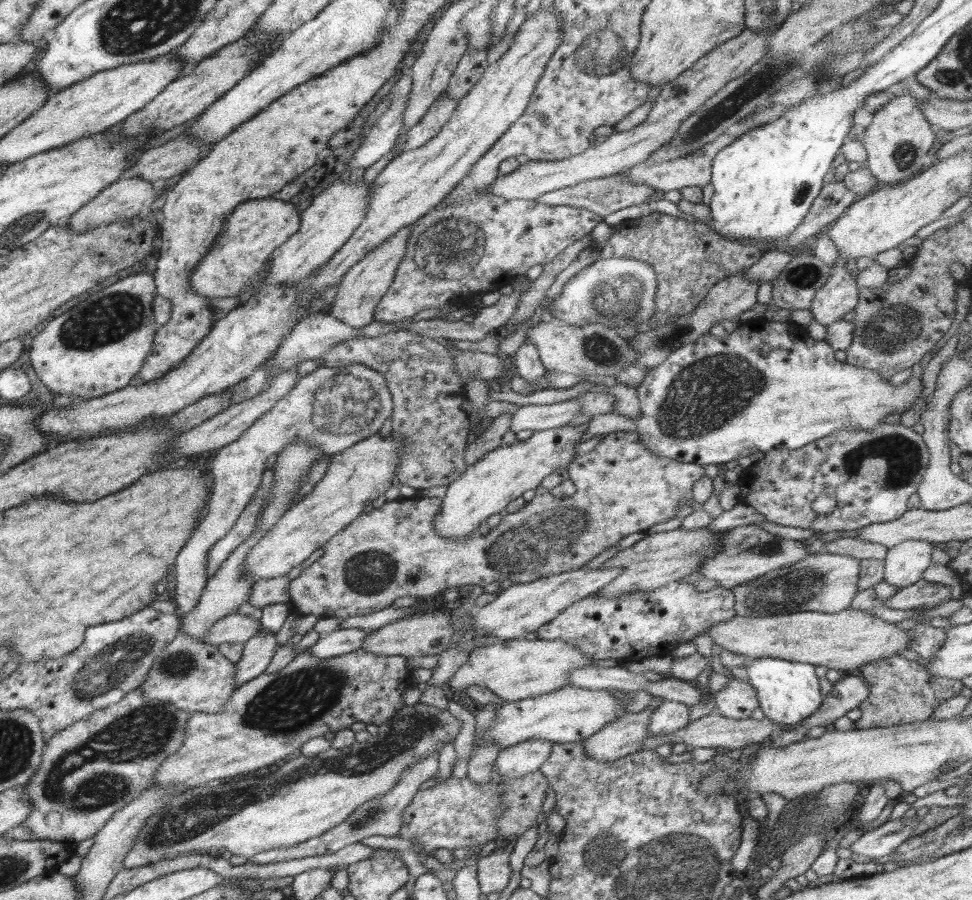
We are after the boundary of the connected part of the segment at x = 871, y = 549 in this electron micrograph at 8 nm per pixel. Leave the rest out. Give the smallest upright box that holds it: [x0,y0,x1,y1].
[816,537,888,559]

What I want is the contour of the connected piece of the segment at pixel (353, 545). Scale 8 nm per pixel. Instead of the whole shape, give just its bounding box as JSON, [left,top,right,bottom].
[289,431,706,619]

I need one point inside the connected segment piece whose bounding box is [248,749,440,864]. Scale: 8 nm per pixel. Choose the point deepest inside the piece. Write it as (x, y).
(383, 815)

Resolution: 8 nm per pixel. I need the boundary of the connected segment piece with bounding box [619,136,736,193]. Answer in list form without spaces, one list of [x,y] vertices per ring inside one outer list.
[[[717,136],[716,140],[705,144],[702,148],[696,150],[692,154],[686,156],[679,156],[674,160],[664,160],[656,162],[655,160],[647,159],[640,164],[635,164],[632,168],[619,172],[627,179],[630,179],[636,184],[645,184],[649,187],[655,188],[660,193],[668,192],[669,190],[680,190],[687,186],[701,186],[711,183],[711,166],[712,158],[714,158],[719,150],[728,146],[731,142],[736,140],[736,136]]]

